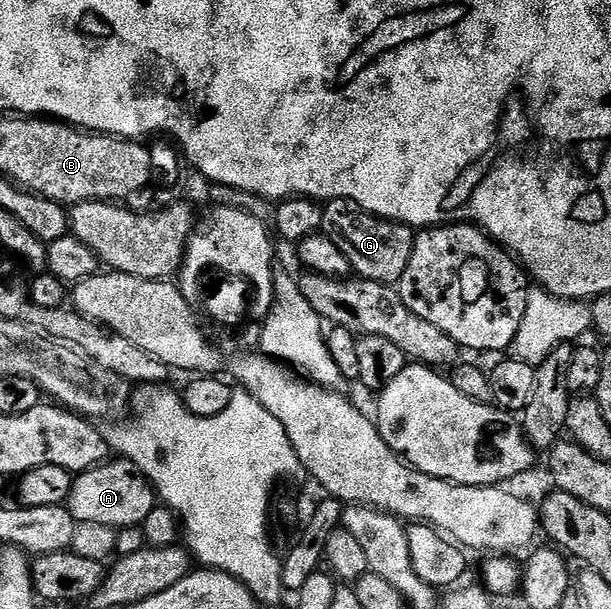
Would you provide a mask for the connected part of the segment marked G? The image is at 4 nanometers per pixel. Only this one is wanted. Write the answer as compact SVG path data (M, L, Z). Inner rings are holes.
M330 200L324 205L324 210L321 232L343 250L350 269L360 279L374 280L386 286L401 283L403 270L407 270L407 262L411 262L414 229L408 224L397 224L371 214L354 200Z

